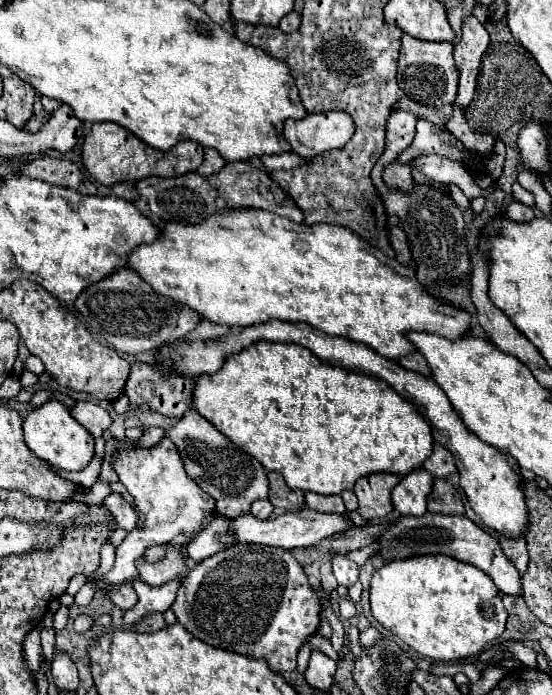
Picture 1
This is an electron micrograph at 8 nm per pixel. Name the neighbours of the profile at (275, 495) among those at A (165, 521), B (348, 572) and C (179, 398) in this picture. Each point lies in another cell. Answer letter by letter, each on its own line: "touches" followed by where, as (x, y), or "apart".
A: apart
B: apart
C: apart

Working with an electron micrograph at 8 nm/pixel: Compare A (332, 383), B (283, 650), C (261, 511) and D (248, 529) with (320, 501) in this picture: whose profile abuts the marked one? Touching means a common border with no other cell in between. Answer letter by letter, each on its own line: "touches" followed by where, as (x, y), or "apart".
A: touches (322, 494)
B: apart
C: apart
D: touches (323, 511)

